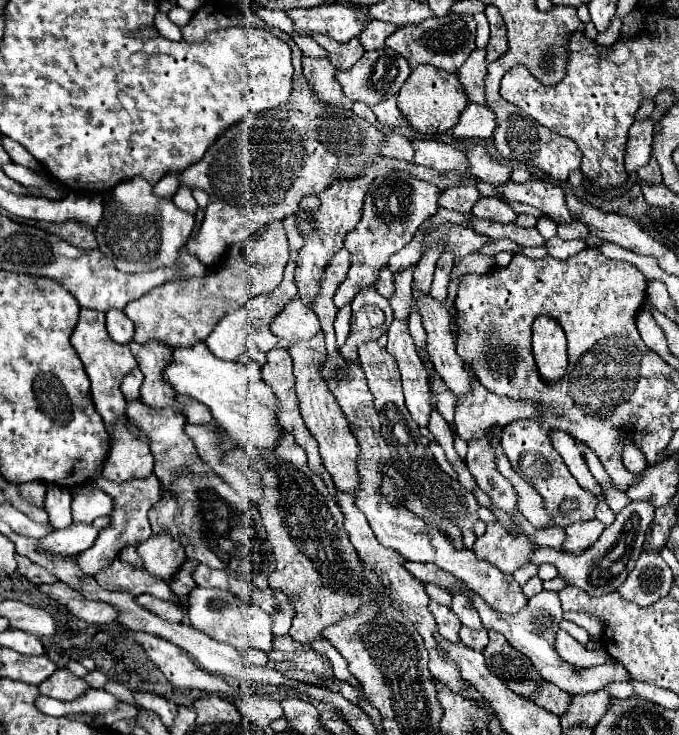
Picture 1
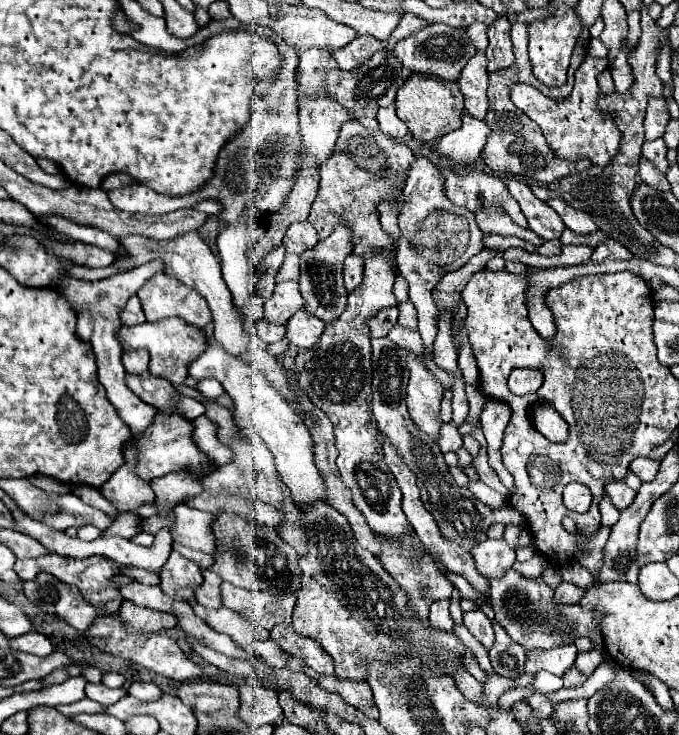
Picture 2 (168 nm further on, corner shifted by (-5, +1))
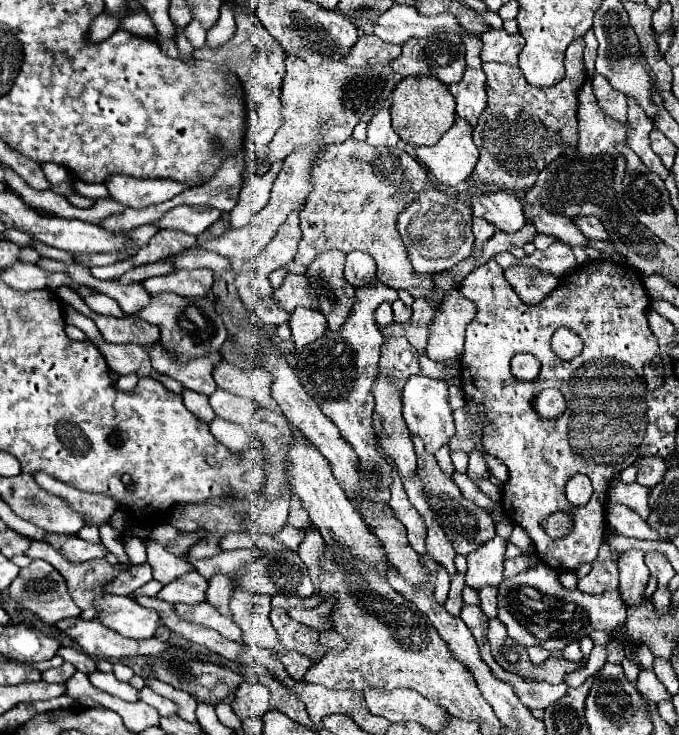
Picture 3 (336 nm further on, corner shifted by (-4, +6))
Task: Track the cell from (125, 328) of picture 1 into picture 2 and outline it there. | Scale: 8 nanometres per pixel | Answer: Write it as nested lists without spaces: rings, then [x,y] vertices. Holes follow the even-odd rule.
[[[134,295],[134,297],[128,299],[126,307],[122,309],[122,323],[124,323],[124,325],[140,325],[140,323],[144,323],[144,321],[146,321],[146,317],[144,317],[144,313],[142,313],[142,305],[140,305],[138,297]]]

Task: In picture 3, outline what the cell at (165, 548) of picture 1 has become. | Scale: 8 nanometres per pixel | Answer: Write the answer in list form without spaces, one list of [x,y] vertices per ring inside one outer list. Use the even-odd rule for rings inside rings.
[[[187,572],[185,576],[179,576],[177,580],[163,586],[163,590],[157,594],[157,598],[173,604],[197,604],[205,600],[207,580],[197,572]]]

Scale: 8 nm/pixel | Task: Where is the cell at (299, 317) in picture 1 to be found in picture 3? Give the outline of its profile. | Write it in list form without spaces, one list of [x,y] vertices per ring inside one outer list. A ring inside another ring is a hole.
[[[295,308],[291,312],[289,326],[291,326],[291,334],[293,334],[293,340],[295,340],[297,348],[303,348],[309,342],[313,342],[313,340],[317,340],[319,336],[325,334],[327,320],[319,310]]]

